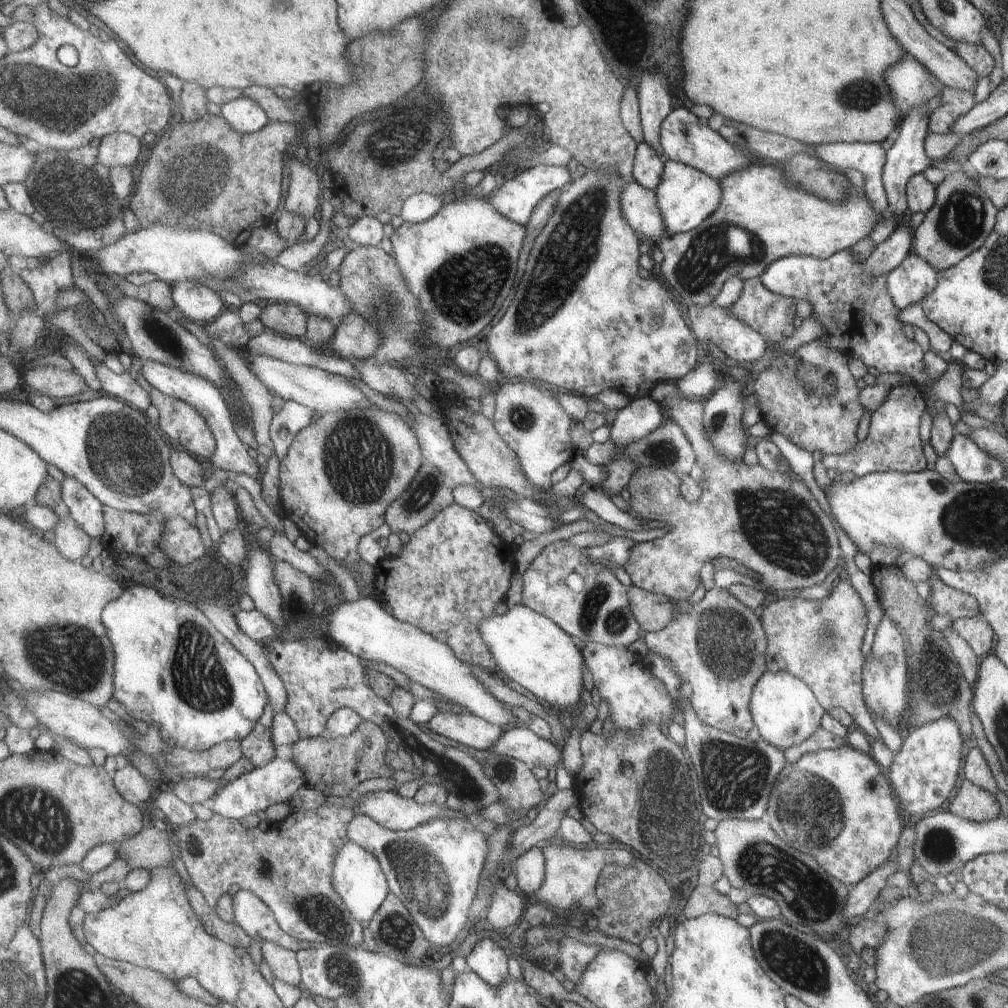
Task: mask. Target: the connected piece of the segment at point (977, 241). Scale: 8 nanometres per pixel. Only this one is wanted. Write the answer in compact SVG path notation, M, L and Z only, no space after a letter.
M951 174L945 176L943 182L939 182L935 186L935 204L933 208L929 208L929 212L925 214L925 220L913 230L913 254L921 256L925 260L925 264L929 264L931 268L935 268L937 272L947 270L951 266L955 266L957 262L961 262L965 256L969 256L971 252L975 252L977 248L983 246L985 238L989 236L989 232L995 228L995 216L997 216L997 208L991 204L991 200L987 198L985 190L981 190L981 186L975 182L975 174Z

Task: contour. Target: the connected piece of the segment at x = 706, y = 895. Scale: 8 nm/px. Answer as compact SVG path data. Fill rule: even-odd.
M697 884L691 898L687 900L685 916L689 920L697 920L705 914L719 914L719 916L725 916L725 918L731 918L731 920L735 920L739 916L737 906L731 904L725 894L717 892L715 886Z

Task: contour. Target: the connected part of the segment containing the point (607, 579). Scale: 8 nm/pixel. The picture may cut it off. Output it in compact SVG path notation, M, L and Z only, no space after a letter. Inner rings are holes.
M565 540L549 544L535 564L531 564L525 574L523 602L539 614L549 616L583 646L603 644L609 648L627 648L645 636L633 612L629 586L623 584L611 568L595 564L589 548L579 548Z

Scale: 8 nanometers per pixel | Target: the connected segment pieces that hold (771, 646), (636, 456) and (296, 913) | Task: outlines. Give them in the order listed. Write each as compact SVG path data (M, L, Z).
M833 586L831 594L823 600L807 604L803 598L773 598L759 608L763 628L767 634L767 670L789 672L801 678L829 712L831 708L843 708L853 716L855 724L865 732L869 742L881 740L875 724L863 708L865 698L861 696L861 640L865 632L865 608L853 588Z
M669 420L667 424L663 424L661 428L657 428L653 434L629 444L627 448L621 446L617 440L607 440L607 444L595 444L583 452L583 456L593 462L593 464L611 464L615 462L617 458L625 458L625 460L631 460L635 466L653 466L653 468L665 468L665 470L673 470L681 476L693 476L697 472L697 452L689 440L689 436L685 434L685 430L675 424L673 420Z
M329 802L317 810L297 806L287 820L263 832L259 828L247 830L239 820L213 814L209 822L197 820L193 826L179 828L175 834L181 846L177 856L211 908L217 910L229 888L239 884L241 890L253 890L261 896L277 914L281 928L303 944L317 942L317 946L329 946L343 942L351 948L361 948L365 946L365 924L349 910L333 882L335 860L341 848L349 844L349 824L355 818L355 810L337 808Z

